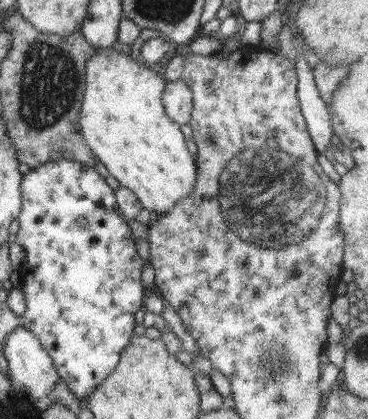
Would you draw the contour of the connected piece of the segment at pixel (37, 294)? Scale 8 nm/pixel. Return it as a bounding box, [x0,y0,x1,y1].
[16,160,146,399]

